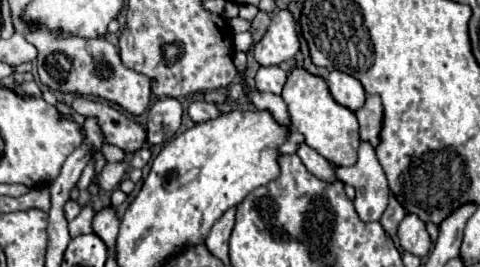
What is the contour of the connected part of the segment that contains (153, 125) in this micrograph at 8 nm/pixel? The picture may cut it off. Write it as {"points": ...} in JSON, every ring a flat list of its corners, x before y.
{"points":[[160,98,148,112,148,144,164,144,168,142,180,128,182,106,176,98]]}

